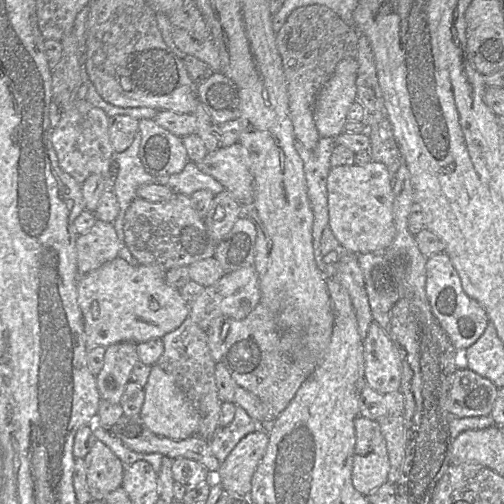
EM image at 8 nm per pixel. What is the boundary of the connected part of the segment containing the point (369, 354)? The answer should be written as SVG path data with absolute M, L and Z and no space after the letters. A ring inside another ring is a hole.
M376 322L370 324L362 344L366 384L381 394L400 391L399 354L387 334Z

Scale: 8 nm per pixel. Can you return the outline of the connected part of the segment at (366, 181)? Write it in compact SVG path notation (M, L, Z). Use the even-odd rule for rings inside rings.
M371 160L365 165L332 167L327 179L328 226L340 244L340 251L354 254L383 252L393 241L392 177L386 166Z

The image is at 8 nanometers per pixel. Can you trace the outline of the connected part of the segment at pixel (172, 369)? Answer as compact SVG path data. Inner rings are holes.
M188 317L180 327L166 334L162 341L164 351L156 364L172 376L176 384L199 410L201 422L197 436L209 441L220 428L219 417L222 401L218 395L215 379L216 362L207 344L206 331L199 327L191 317Z

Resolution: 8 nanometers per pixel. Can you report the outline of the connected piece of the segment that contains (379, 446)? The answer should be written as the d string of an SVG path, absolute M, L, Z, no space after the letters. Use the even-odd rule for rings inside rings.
M357 415L354 429L352 485L360 494L368 496L388 481L390 463L386 442L375 420Z

